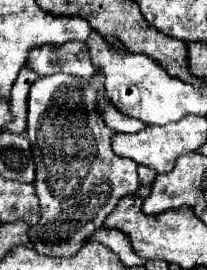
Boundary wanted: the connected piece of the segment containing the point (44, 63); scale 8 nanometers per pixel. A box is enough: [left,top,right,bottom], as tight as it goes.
[28,42,96,82]

